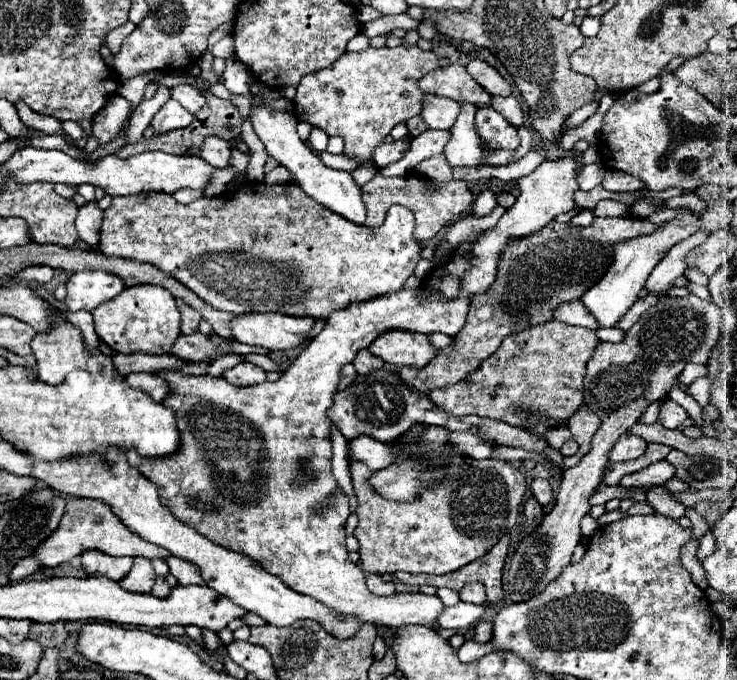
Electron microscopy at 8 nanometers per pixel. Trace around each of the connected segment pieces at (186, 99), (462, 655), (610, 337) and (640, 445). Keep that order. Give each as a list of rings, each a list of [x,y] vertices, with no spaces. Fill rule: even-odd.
[[[179,85],[179,87],[173,87],[171,91],[171,97],[175,101],[179,101],[189,113],[197,113],[203,105],[205,105],[205,97],[199,89],[191,87],[191,85]]]
[[[467,641],[467,643],[463,643],[463,647],[457,651],[457,655],[459,655],[459,659],[461,659],[463,663],[471,663],[471,661],[483,657],[485,653],[491,653],[491,651],[493,651],[493,645],[491,645],[491,643],[479,645],[479,643],[475,643],[475,641]]]
[[[605,328],[605,329],[597,329],[596,334],[598,338],[603,342],[612,342],[617,343],[623,340],[624,333],[622,330],[618,328]]]
[[[625,433],[613,445],[611,455],[609,455],[609,461],[611,463],[617,463],[617,461],[627,461],[627,459],[637,459],[645,451],[645,447],[647,447],[647,443],[641,437],[631,435],[631,433]]]

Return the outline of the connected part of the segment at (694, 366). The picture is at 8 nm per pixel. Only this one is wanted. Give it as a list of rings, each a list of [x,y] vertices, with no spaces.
[[[689,363],[689,365],[685,365],[685,369],[679,375],[679,383],[689,385],[689,383],[693,383],[695,379],[699,379],[703,375],[707,375],[707,367],[705,365],[701,365],[701,363]]]

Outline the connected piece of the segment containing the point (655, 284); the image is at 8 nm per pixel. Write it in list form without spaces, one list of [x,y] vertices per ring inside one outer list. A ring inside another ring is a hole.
[[[701,231],[701,233],[695,233],[691,235],[689,239],[683,239],[681,243],[677,243],[665,257],[663,261],[651,271],[651,275],[647,277],[645,281],[645,291],[649,291],[651,295],[657,295],[657,297],[665,297],[669,295],[669,291],[675,287],[675,279],[681,277],[685,273],[685,267],[687,267],[687,253],[701,245],[705,241],[705,237],[709,237],[711,233],[709,231]]]

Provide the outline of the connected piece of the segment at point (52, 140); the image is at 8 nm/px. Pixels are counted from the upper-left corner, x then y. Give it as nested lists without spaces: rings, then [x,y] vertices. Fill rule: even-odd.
[[[41,135],[41,137],[31,137],[29,147],[37,149],[61,149],[61,137],[51,137],[51,135]]]

